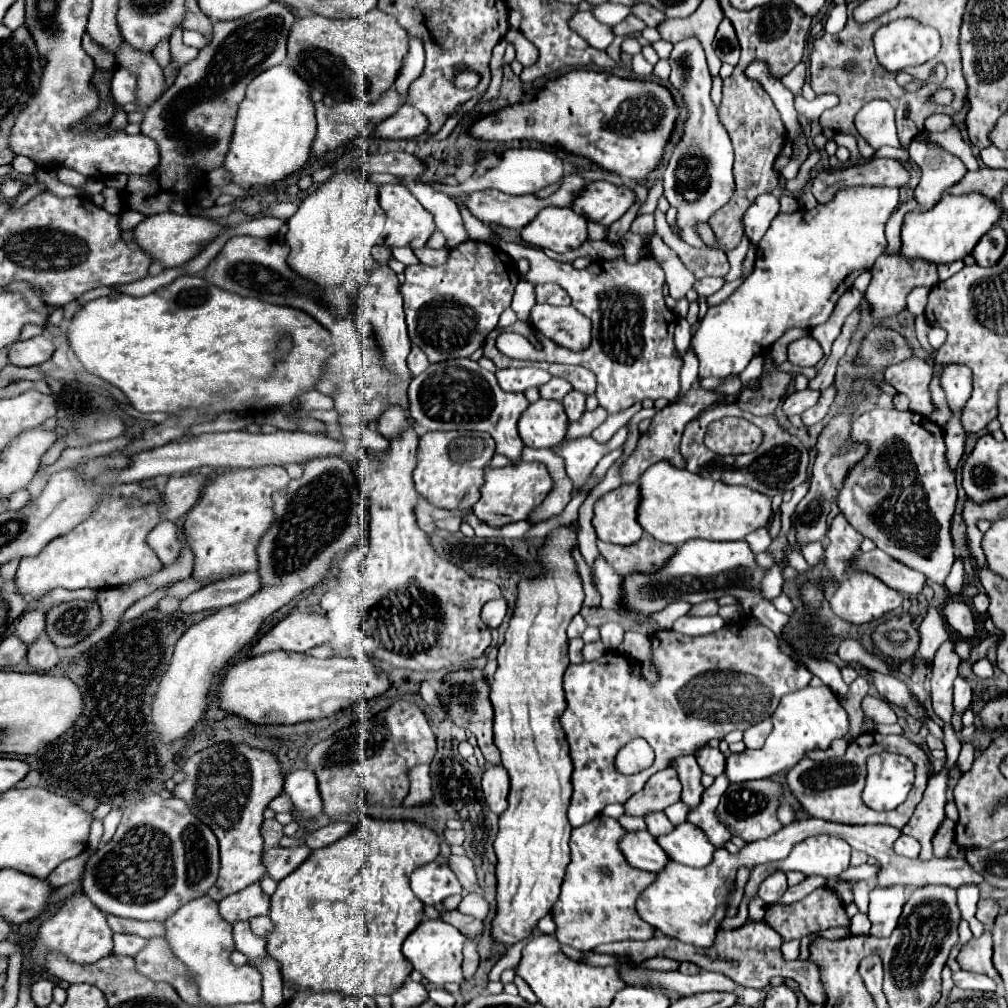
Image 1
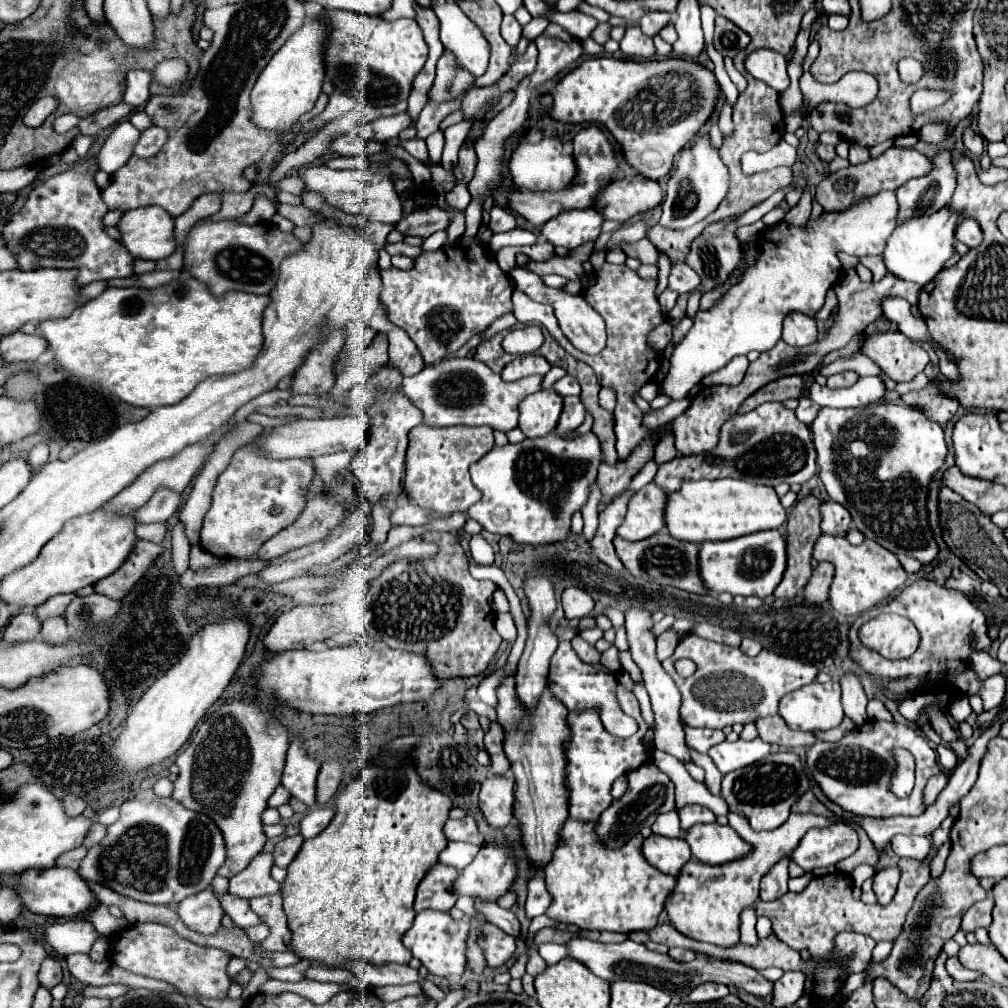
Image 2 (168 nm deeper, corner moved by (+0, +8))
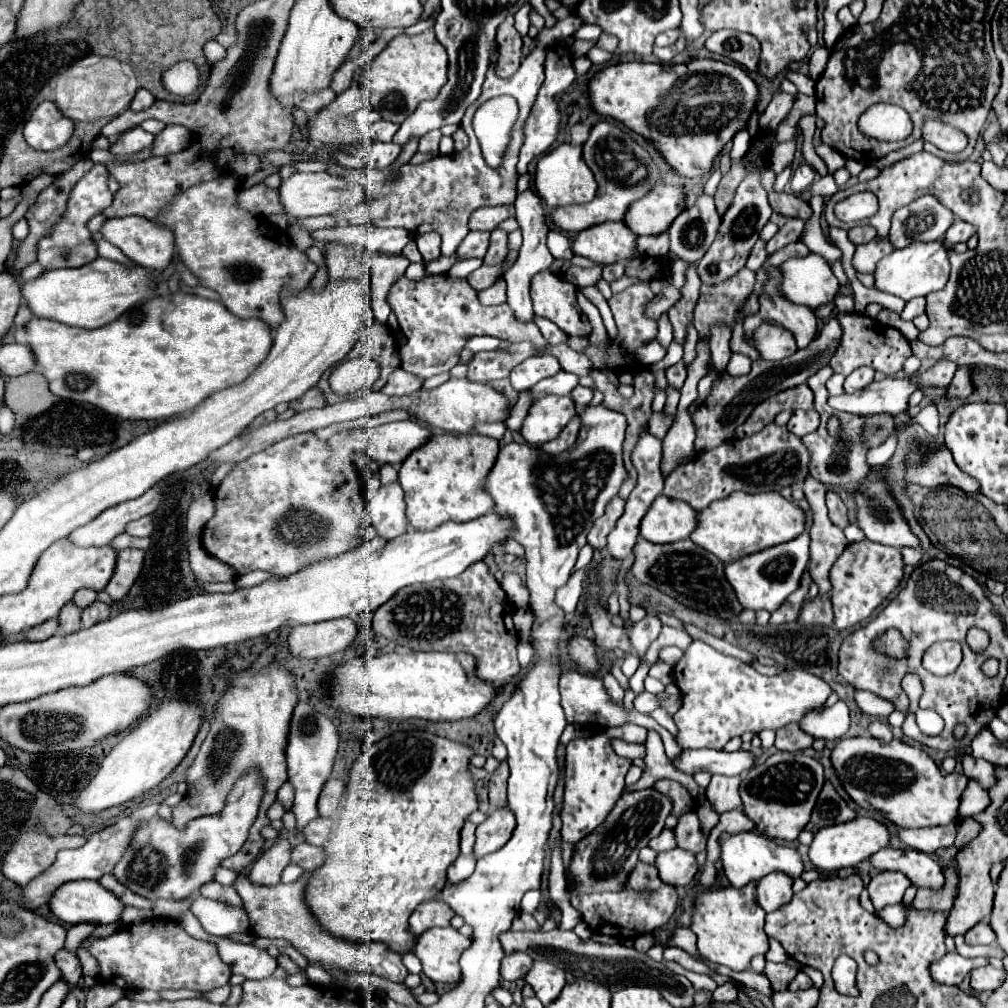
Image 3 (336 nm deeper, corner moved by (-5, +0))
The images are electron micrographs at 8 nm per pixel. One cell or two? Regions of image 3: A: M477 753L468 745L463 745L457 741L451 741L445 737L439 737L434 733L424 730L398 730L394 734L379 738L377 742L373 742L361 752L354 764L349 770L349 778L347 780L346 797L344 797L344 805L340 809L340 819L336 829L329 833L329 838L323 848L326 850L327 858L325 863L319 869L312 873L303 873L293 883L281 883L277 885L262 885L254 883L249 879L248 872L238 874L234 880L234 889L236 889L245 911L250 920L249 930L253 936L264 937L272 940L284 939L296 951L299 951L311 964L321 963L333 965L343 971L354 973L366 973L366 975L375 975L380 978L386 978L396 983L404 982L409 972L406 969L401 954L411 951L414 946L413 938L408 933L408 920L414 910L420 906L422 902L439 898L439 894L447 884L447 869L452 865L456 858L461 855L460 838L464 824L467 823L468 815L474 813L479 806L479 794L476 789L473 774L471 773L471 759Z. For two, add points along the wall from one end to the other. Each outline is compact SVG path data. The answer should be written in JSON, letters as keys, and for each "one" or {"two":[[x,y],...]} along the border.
{"A":{"two":[[312,873],[304,896],[307,906],[323,928],[348,940],[383,941],[400,954]]}}

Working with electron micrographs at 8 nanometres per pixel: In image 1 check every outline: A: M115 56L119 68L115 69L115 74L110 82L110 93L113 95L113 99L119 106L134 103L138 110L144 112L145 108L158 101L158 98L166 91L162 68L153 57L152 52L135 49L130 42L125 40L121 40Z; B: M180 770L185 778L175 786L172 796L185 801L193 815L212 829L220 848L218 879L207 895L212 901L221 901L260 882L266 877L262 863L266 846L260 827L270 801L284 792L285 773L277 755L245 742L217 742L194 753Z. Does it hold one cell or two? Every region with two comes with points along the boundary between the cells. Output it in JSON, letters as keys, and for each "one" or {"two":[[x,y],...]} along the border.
{"A":{"two":[[119,68],[127,69],[136,78],[136,103]]},"B":"one"}

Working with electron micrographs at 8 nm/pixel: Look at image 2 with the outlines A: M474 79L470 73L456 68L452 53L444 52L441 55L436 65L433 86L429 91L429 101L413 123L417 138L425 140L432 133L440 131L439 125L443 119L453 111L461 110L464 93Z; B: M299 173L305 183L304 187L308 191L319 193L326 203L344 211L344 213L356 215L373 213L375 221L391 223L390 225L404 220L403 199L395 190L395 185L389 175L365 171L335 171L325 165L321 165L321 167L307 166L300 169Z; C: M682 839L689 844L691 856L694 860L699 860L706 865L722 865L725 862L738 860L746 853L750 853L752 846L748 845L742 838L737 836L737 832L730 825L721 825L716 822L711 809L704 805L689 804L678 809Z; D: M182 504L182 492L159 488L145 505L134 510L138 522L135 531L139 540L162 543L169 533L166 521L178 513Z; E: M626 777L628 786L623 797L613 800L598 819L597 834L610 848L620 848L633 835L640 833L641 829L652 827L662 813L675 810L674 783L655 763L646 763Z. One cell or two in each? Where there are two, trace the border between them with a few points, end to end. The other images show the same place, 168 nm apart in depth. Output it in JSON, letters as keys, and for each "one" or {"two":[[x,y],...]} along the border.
{"A":{"two":[[463,93],[443,102],[429,101]]},"B":"one","C":{"two":[[715,822],[696,822],[682,832]]},"D":{"two":[[165,522],[151,522],[138,524]]},"E":"one"}

